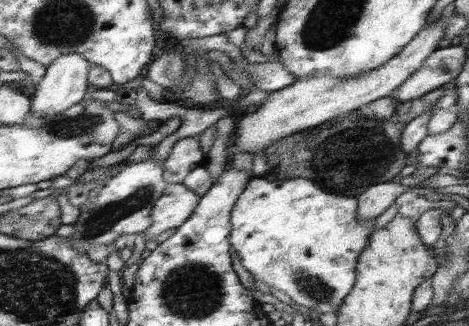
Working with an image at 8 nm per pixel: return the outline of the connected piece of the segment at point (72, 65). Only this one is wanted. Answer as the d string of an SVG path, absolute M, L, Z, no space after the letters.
M66 54L57 59L56 62L50 64L46 68L46 74L37 86L30 89L31 98L33 99L33 110L31 115L35 118L45 118L45 116L53 117L60 114L64 110L70 109L72 106L78 105L84 95L88 92L89 73L93 68L93 64L89 62L82 54Z

